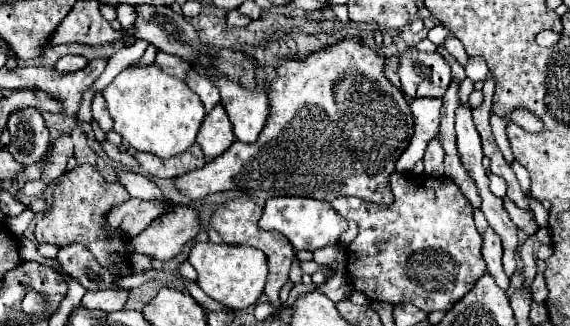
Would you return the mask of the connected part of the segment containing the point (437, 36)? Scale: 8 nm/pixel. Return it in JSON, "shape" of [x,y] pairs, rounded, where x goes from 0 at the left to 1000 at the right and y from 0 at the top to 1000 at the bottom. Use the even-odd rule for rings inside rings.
{"shape":[[[765,77],[761,89],[751,95],[751,120],[754,120],[758,132],[765,132],[765,138],[772,138],[786,107],[793,107],[793,101],[789,101],[789,89],[782,89],[779,77]]]}

